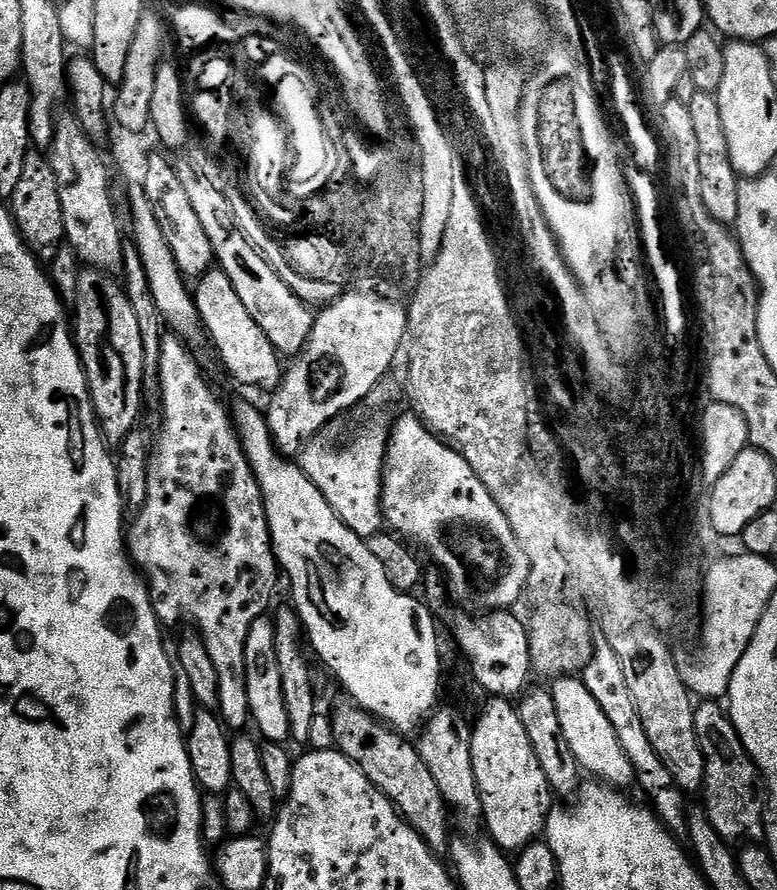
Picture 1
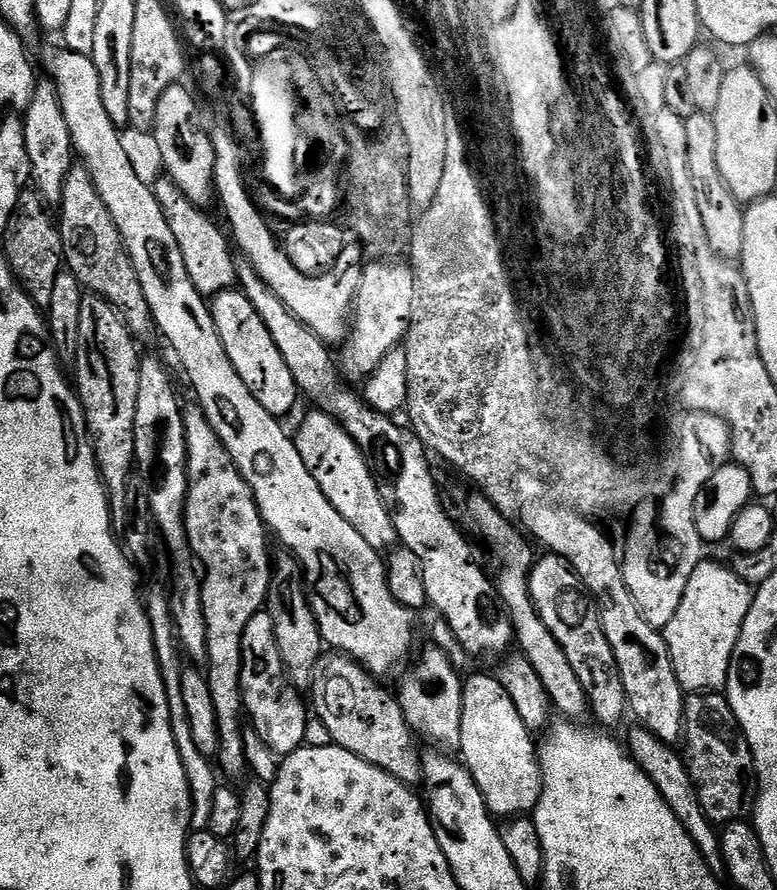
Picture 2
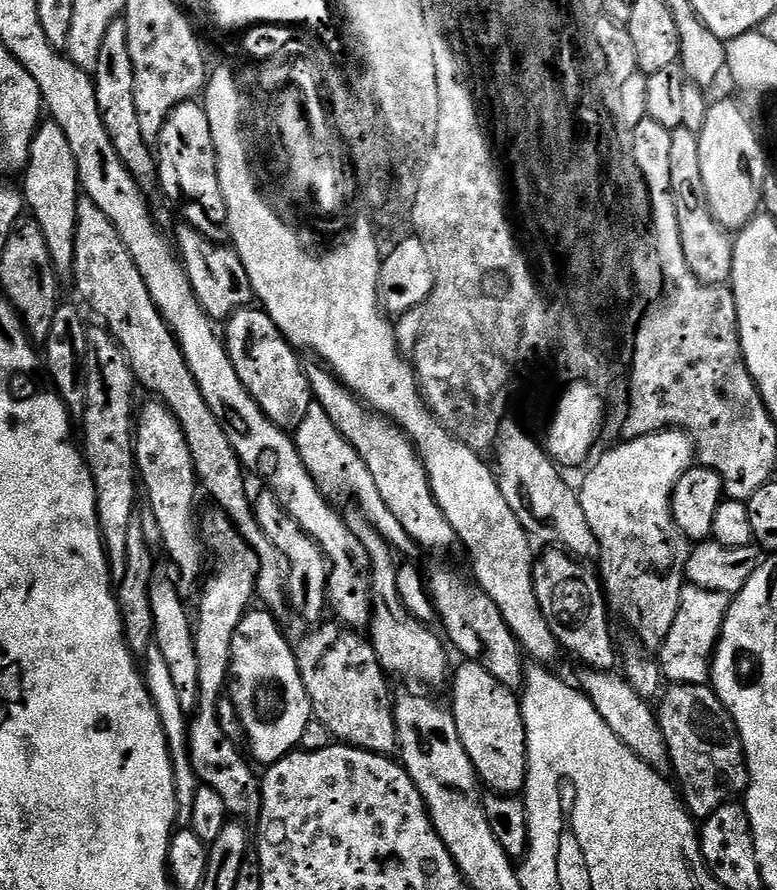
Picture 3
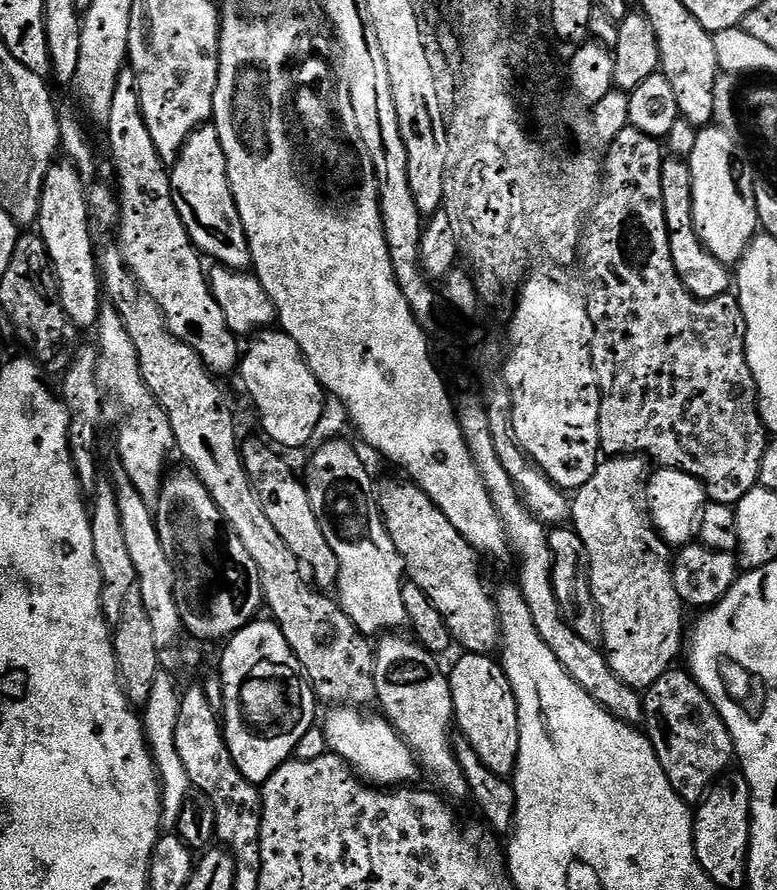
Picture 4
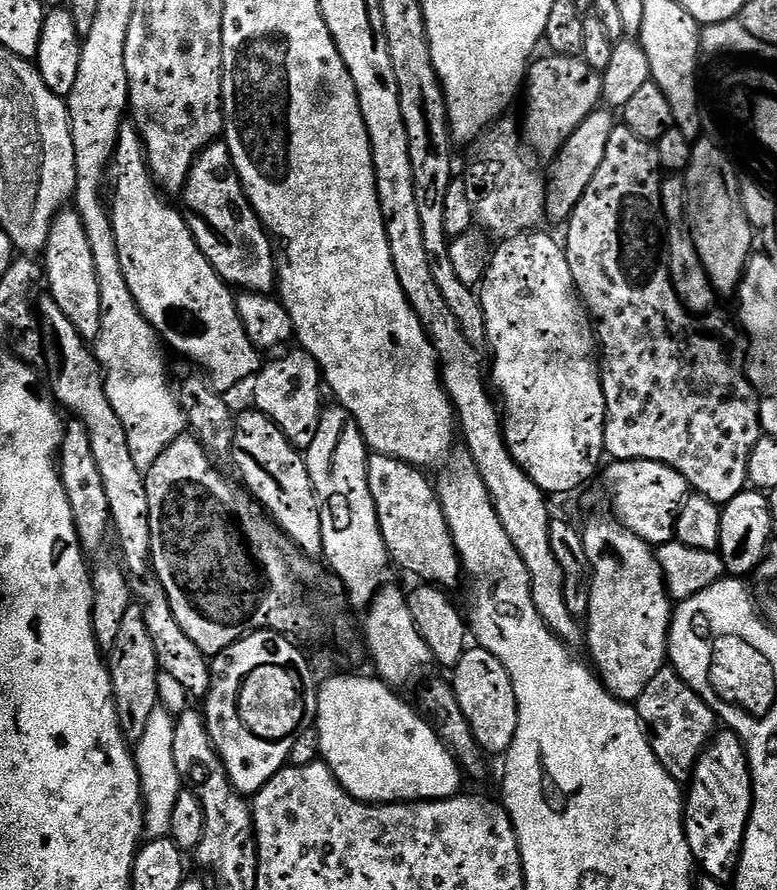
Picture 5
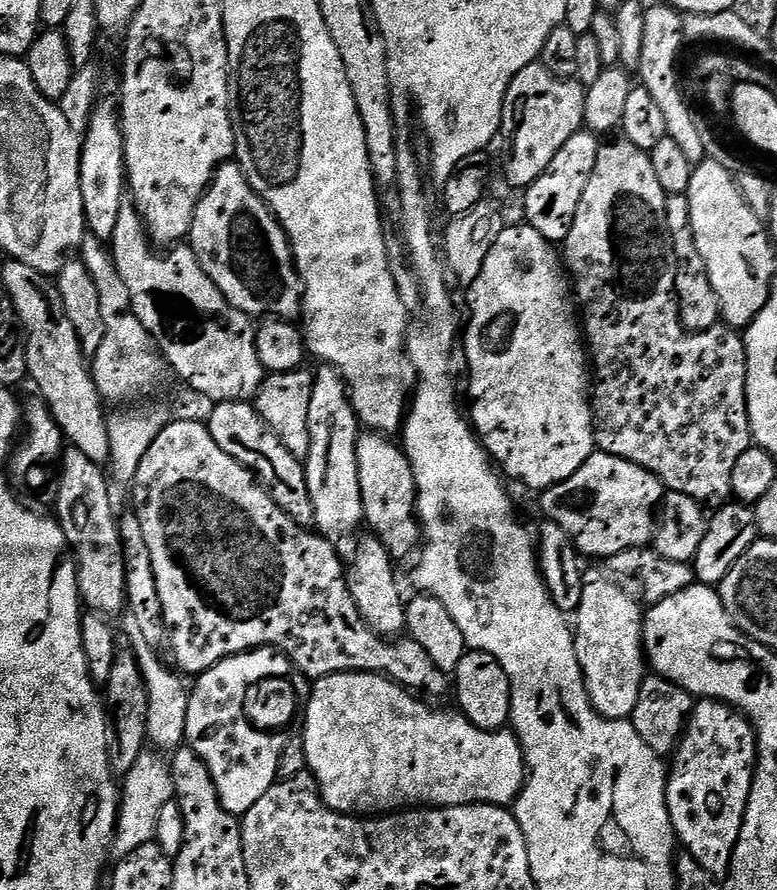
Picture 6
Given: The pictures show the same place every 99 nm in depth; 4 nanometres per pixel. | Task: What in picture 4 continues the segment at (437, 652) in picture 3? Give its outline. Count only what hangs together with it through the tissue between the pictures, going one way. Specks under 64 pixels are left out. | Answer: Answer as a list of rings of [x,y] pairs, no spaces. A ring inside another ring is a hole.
[[[344,438],[325,440],[319,445],[319,447],[320,449],[313,454],[312,461],[308,464],[308,473],[303,473],[302,479],[304,487],[308,489],[310,506],[314,506],[314,514],[320,518],[320,529],[322,530],[322,534],[326,534],[326,542],[330,542],[330,550],[334,550],[334,558],[336,558],[338,562],[338,570],[340,573],[337,575],[334,588],[335,591],[340,591],[340,596],[338,595],[340,609],[348,615],[350,622],[354,622],[354,626],[358,626],[358,630],[364,636],[369,638],[376,638],[381,634],[391,633],[393,630],[407,629],[408,615],[406,614],[406,606],[402,606],[402,590],[406,583],[404,563],[402,562],[402,556],[398,554],[398,546],[394,546],[392,536],[386,530],[384,517],[380,515],[380,506],[377,497],[374,495],[374,488],[372,492],[372,476],[368,473],[368,468],[364,465],[363,458],[360,457],[346,441],[344,441]]]

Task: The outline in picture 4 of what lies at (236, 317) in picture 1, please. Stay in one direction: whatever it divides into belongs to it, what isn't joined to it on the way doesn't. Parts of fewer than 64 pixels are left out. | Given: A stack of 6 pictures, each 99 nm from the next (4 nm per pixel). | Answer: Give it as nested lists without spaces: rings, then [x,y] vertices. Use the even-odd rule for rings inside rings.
[[[264,330],[253,335],[250,343],[252,345],[246,348],[244,376],[248,379],[248,392],[260,411],[263,435],[281,449],[304,448],[313,443],[318,422],[324,417],[326,393],[310,370],[298,342],[283,330]]]

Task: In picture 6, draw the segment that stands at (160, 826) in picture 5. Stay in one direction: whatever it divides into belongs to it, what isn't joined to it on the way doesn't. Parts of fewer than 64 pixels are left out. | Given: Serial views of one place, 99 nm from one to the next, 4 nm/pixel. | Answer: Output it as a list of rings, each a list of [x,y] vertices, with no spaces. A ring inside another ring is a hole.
[[[145,750],[122,780],[122,795],[118,800],[116,817],[116,834],[112,837],[110,849],[111,859],[119,862],[134,850],[138,850],[138,846],[153,843],[158,814],[162,806],[166,806],[166,802],[173,799],[172,773],[165,757],[159,751]]]

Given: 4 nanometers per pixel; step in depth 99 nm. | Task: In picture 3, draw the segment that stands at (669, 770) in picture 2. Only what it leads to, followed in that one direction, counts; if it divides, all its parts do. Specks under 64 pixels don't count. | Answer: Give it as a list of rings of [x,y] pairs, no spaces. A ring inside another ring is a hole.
[[[585,667],[582,672],[578,687],[588,697],[594,710],[602,714],[602,722],[606,722],[606,726],[610,726],[610,730],[614,730],[620,741],[630,750],[634,750],[634,754],[642,758],[642,762],[646,762],[661,774],[667,773],[670,768],[668,747],[653,705],[644,700],[623,675],[615,671],[600,671]]]

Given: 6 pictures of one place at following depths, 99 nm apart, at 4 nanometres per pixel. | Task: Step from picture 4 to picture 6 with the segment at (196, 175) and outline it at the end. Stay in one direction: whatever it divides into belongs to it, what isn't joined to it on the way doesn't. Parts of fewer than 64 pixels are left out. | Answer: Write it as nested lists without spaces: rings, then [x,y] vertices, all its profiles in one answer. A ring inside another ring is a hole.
[[[235,162],[221,164],[212,176],[212,182],[204,189],[200,201],[192,214],[192,228],[190,231],[190,247],[196,256],[200,259],[201,266],[204,267],[204,272],[214,282],[214,286],[225,296],[228,301],[240,312],[245,312],[250,318],[279,318],[281,320],[291,321],[293,318],[299,317],[302,312],[302,289],[300,287],[300,278],[296,275],[296,266],[292,263],[291,245],[288,242],[288,237],[285,235],[283,228],[280,227],[276,217],[269,211],[268,205],[260,199],[249,185],[248,180],[244,176],[244,171],[240,169],[240,165]]]

